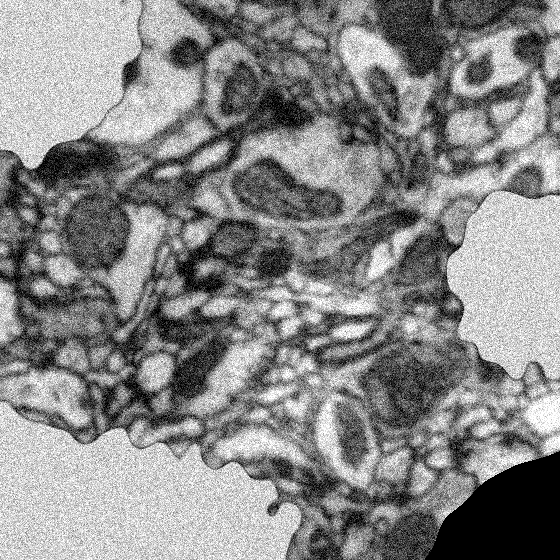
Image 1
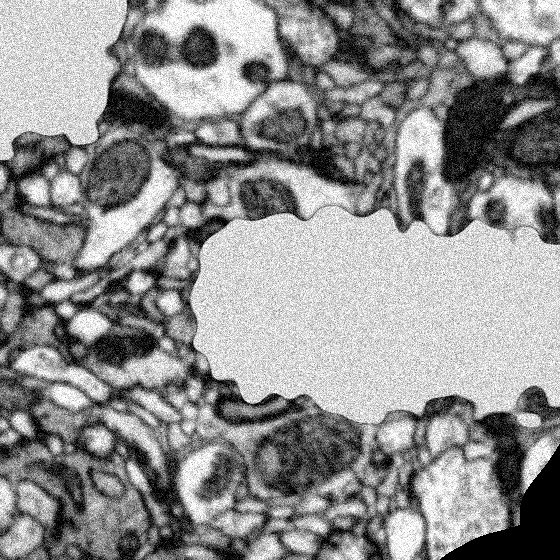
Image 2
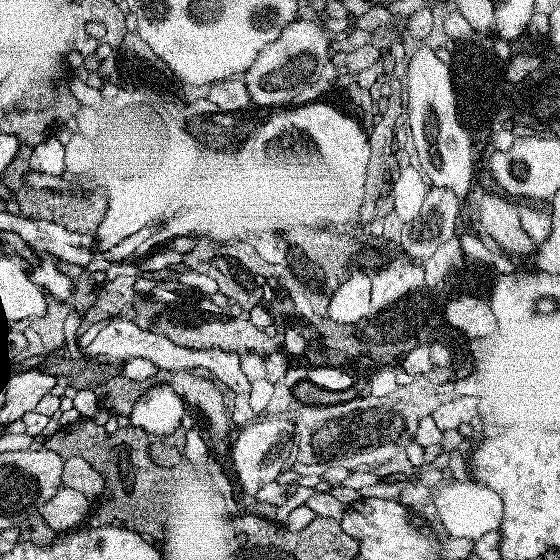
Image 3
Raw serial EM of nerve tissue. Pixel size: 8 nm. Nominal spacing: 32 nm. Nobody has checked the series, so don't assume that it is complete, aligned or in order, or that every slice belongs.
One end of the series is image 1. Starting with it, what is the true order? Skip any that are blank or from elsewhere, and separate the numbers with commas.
1, 2, 3

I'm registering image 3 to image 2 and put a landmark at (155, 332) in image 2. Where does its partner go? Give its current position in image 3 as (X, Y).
(209, 287)

